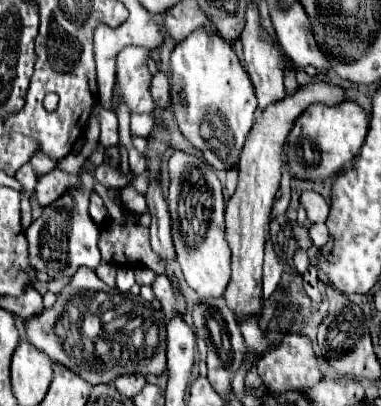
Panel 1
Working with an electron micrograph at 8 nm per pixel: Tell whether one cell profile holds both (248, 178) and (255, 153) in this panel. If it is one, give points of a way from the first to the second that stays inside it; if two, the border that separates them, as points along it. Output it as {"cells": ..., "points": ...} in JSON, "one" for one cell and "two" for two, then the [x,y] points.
{"cells":"one","points":[[251,166]]}

